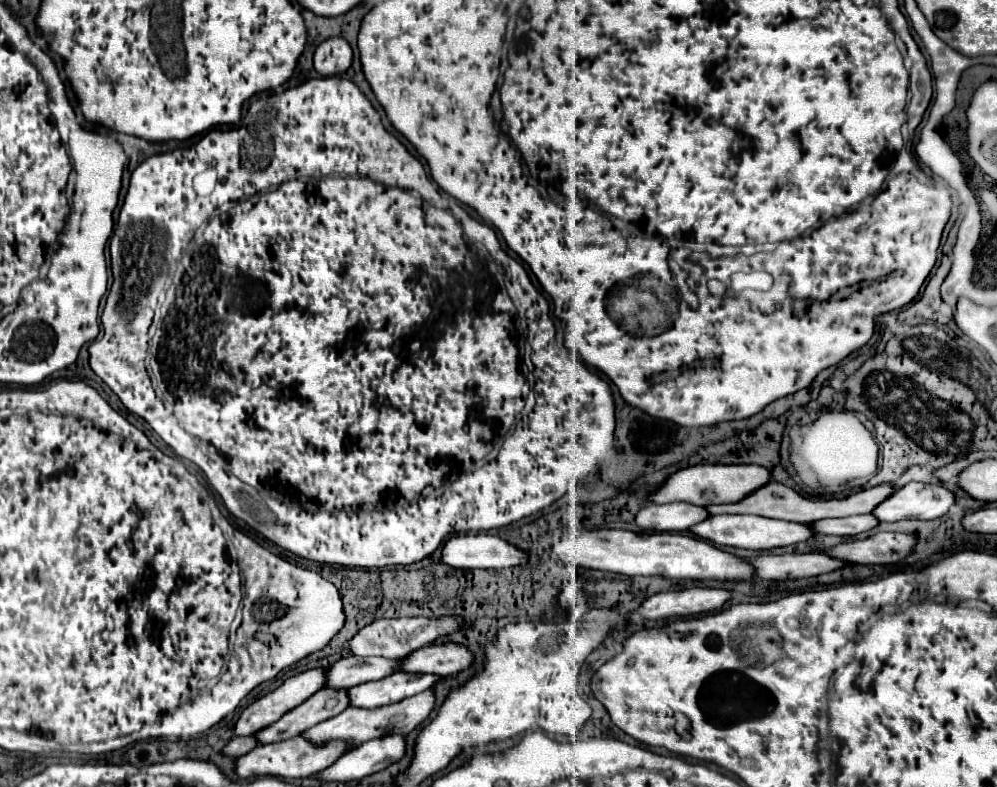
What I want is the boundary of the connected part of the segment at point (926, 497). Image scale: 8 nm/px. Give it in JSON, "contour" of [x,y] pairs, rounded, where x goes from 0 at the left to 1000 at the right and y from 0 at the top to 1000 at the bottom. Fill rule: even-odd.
{"contour":[[[910,614],[908,619],[900,621],[890,637],[886,637],[876,654],[880,654],[882,662],[936,662],[950,654],[958,639],[958,629],[944,616]]]}

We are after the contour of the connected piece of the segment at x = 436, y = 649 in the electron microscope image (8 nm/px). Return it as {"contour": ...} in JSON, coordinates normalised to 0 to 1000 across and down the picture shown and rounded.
{"contour":[[[444,817],[428,820],[408,832],[402,850],[410,855],[438,855],[444,860],[466,853],[476,840],[476,832],[470,822],[462,817]]]}

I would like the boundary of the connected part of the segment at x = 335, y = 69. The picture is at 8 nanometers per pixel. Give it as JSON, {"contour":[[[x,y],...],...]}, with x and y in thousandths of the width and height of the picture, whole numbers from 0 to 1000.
{"contour":[[[330,47],[316,62],[314,70],[316,88],[324,98],[346,93],[352,83],[352,75],[354,75],[354,65],[348,57],[348,52],[344,52],[344,47]]]}

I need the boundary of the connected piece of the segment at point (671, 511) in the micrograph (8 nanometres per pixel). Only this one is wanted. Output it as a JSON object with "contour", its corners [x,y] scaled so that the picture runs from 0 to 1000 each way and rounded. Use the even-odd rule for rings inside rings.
{"contour":[[[669,639],[669,642],[647,642],[639,657],[637,665],[645,675],[691,675],[693,667],[699,667],[701,662],[707,662],[711,652],[707,644],[699,644],[693,639]]]}

